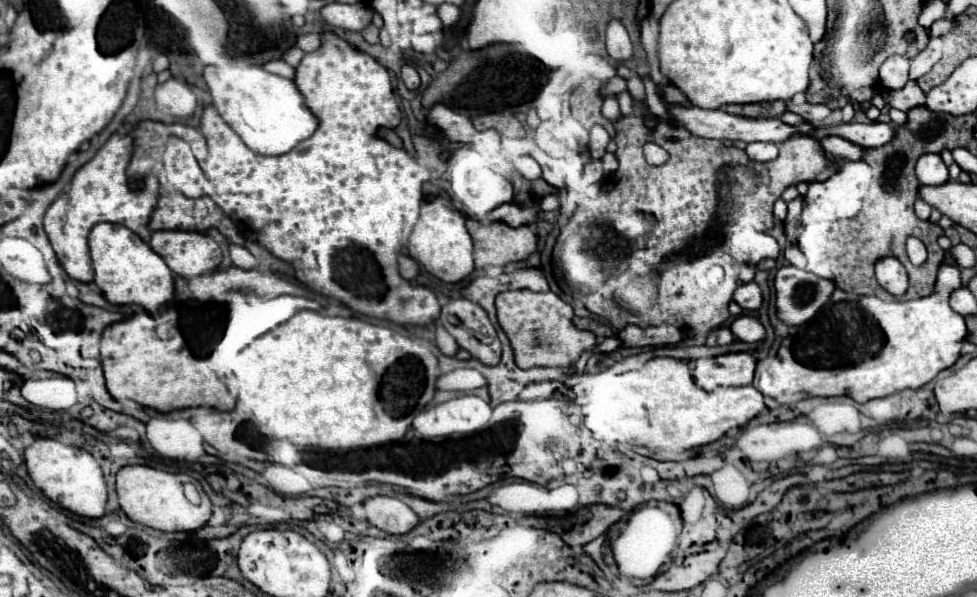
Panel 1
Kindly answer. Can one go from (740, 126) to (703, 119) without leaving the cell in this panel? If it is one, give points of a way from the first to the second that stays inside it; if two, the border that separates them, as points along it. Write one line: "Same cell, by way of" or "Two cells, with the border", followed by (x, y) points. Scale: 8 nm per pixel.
Same cell, by way of (730, 119)

